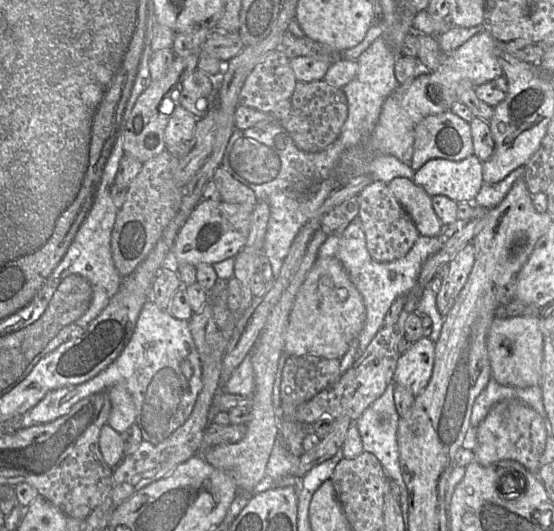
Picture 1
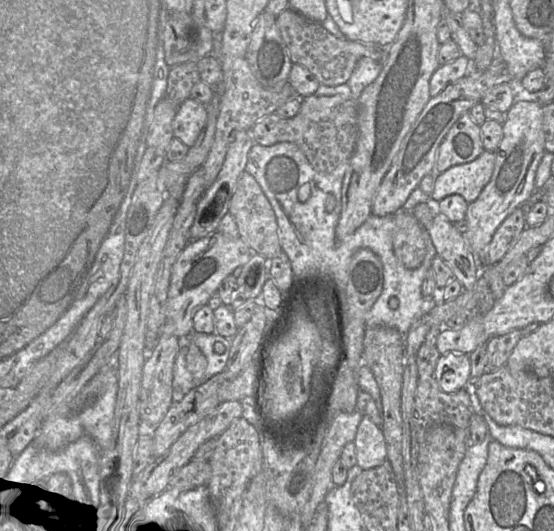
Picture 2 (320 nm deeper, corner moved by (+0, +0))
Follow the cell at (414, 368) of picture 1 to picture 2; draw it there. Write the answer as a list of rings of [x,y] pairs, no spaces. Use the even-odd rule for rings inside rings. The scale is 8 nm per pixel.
[[[449,352],[437,361],[434,378],[445,393],[456,393],[465,389],[471,380],[469,355]]]

